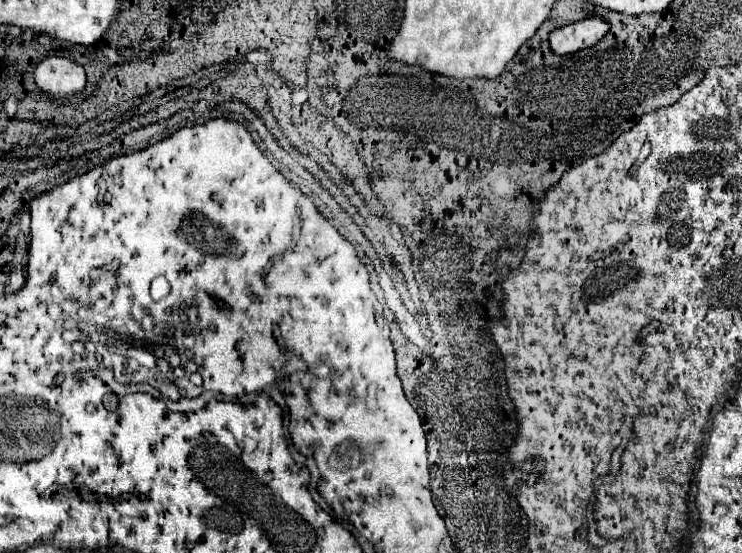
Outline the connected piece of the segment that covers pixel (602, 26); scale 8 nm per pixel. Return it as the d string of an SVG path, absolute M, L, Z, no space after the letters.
M587 17L577 23L569 23L555 29L549 35L549 43L557 55L567 55L583 47L593 47L607 31L609 31L609 23L605 19Z

